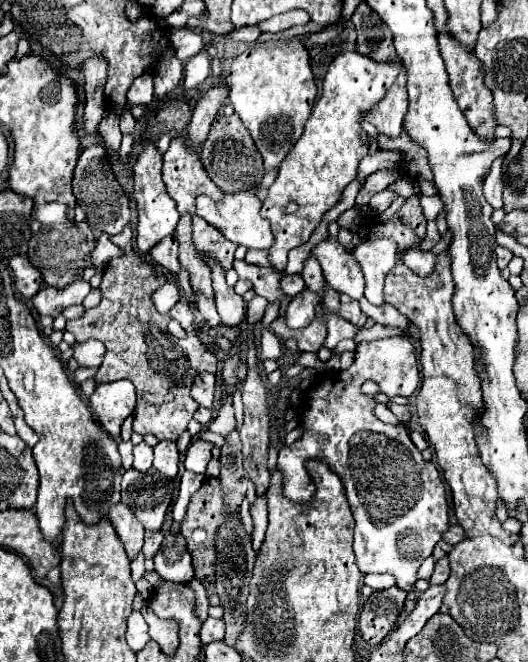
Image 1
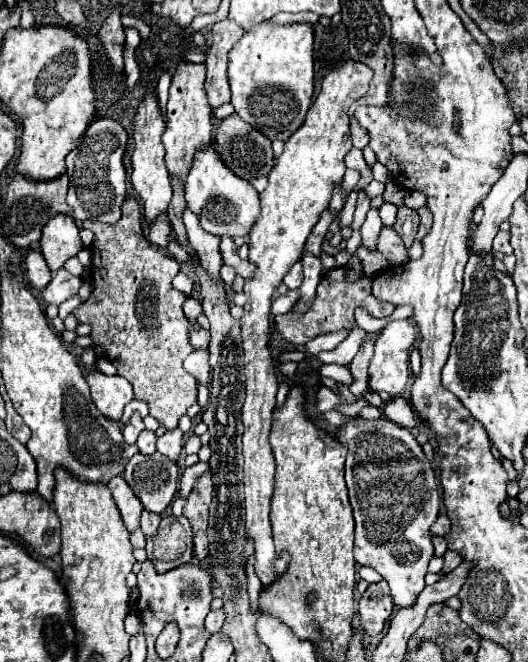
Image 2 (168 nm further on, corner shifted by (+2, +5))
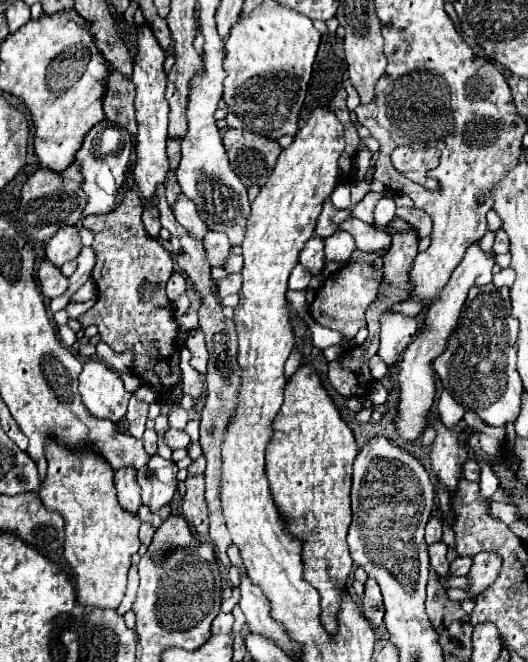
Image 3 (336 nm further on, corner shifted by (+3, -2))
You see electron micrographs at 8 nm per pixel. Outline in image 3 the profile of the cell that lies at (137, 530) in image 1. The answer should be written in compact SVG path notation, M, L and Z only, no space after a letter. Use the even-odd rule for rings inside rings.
M121 467L115 471L115 487L117 487L117 497L121 507L125 511L137 513L141 507L141 487L137 483L137 469L135 467Z

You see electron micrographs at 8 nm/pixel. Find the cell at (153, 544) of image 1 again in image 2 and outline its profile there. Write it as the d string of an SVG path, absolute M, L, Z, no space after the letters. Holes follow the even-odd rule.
M142 512L142 532L144 532L144 536L146 538L150 538L150 536L154 536L154 532L158 530L158 524L160 524L160 518L162 516L158 516L158 514L152 514L152 512Z

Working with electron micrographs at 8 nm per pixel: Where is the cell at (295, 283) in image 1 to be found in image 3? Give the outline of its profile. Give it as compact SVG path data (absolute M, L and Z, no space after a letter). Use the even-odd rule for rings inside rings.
M297 265L289 277L289 289L307 289L309 281L313 275L309 275L309 271L305 271L305 267Z

